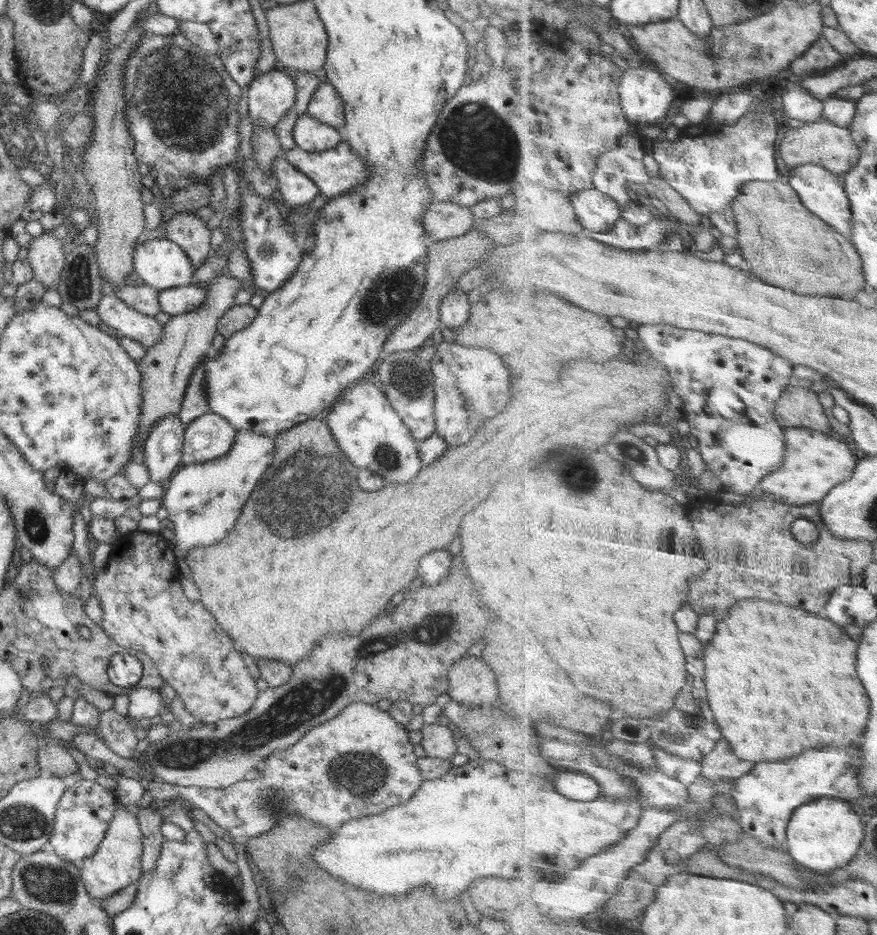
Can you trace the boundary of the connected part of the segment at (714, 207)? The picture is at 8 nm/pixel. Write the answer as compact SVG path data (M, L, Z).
M750 112L737 124L724 124L724 128L716 132L707 131L691 138L686 136L672 143L666 140L654 148L654 158L660 165L661 177L680 191L698 212L707 215L714 211L727 212L736 201L736 197L742 194L746 183L780 180L780 168L776 162L776 144L781 131L782 125L778 124L773 113Z

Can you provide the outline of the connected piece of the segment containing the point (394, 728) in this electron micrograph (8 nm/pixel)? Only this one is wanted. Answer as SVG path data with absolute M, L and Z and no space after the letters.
M354 702L345 706L334 719L312 728L294 746L272 752L262 762L257 775L248 776L226 788L185 787L159 781L148 783L147 787L157 804L183 800L194 804L224 832L228 832L237 853L246 852L252 838L270 832L278 819L291 818L294 812L300 812L306 820L320 824L324 830L334 830L350 819L377 815L408 801L423 781L408 733L406 727L394 721L377 705Z

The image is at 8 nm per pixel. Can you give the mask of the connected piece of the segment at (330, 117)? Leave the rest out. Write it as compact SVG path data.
M321 83L312 94L309 103L308 116L324 124L329 124L336 130L341 130L346 124L344 102L340 93L330 83Z

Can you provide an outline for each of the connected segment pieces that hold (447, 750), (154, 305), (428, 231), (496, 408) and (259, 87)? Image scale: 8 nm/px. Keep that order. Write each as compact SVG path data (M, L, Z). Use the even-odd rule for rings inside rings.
M424 724L421 729L422 739L419 744L425 750L427 756L451 760L456 754L456 744L451 731L447 726L438 724Z
M124 284L111 289L111 292L120 298L122 302L130 305L130 308L150 317L153 317L161 311L158 291L157 288L146 284L141 286Z
M436 200L422 213L426 238L432 242L463 236L475 223L469 207L454 203Z
M442 341L430 360L434 372L435 433L448 444L468 442L488 418L496 416L512 400L512 372L504 360L488 348L464 348L456 342Z
M275 68L256 75L245 91L248 96L248 117L254 127L276 127L295 104L294 76Z

